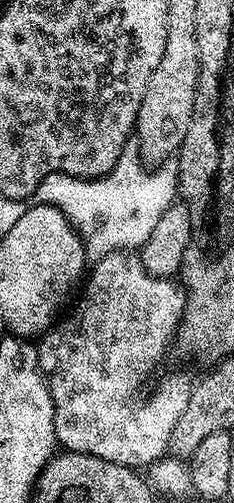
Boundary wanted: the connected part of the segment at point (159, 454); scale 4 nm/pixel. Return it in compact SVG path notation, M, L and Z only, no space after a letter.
M121 252L119 254L107 254L105 258L95 259L93 268L86 278L86 285L83 287L82 293L79 295L80 303L76 307L71 307L72 315L69 318L61 317L39 339L38 349L40 351L40 370L44 374L44 381L48 384L48 391L52 397L54 404L54 432L56 433L56 441L69 454L89 454L90 456L98 456L102 460L110 460L119 466L131 466L133 468L141 468L140 466L151 467L160 461L169 453L168 445L172 439L174 428L178 424L178 420L182 420L182 412L186 412L186 406L190 404L192 389L194 387L193 379L188 379L184 374L172 374L169 378L164 378L156 386L156 391L152 394L149 402L139 402L136 397L139 396L139 386L151 376L156 370L156 365L164 358L168 346L173 345L176 329L180 326L180 318L184 315L184 299L186 297L183 289L175 281L167 278L154 278L146 272L144 265L140 263L139 257L132 252Z

